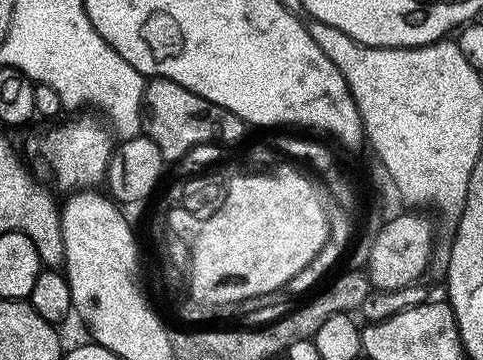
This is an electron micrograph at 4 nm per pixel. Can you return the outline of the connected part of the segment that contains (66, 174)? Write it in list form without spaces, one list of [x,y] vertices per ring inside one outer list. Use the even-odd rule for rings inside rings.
[[[94,116],[71,117],[74,118],[71,122],[63,121],[58,124],[63,126],[48,131],[42,138],[42,158],[47,168],[54,173],[55,184],[65,192],[90,192],[101,187],[106,180],[110,158],[116,149],[111,131],[97,117],[86,117]]]

